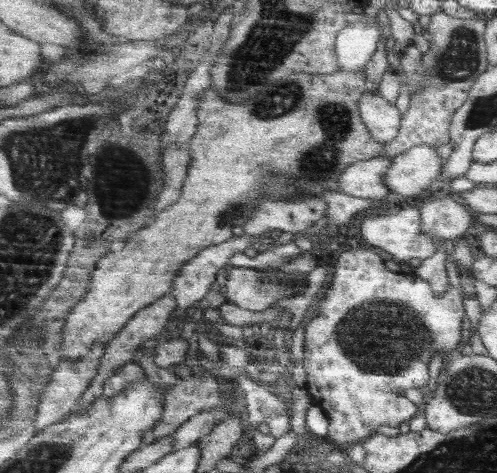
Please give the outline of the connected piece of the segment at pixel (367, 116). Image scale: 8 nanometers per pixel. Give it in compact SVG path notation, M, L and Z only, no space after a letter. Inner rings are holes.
M379 93L363 94L359 100L359 111L367 123L372 138L384 146L396 138L400 130L401 114L396 105Z

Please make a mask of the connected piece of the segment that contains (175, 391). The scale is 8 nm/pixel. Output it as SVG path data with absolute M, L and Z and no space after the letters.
M208 371L203 373L194 374L191 380L180 381L172 388L172 391L168 394L164 420L153 430L156 441L176 433L182 425L185 425L197 414L214 407L224 407L226 405L226 400L223 398L222 391L220 391L220 388L222 388L222 386L219 386L220 380L216 376L212 376Z

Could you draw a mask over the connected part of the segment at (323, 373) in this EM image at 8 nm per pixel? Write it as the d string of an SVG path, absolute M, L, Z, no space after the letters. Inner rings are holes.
M468 235L460 238L455 242L454 253L452 261L457 265L460 277L460 288L453 288L449 286L444 293L440 293L439 296L434 295L431 285L428 280L423 280L417 275L405 275L400 273L390 272L384 262L380 260L380 256L376 256L372 250L366 250L364 248L346 248L336 265L330 270L333 274L332 282L328 284L328 289L324 294L324 298L320 300L317 311L315 312L314 318L309 320L304 329L304 353L303 353L303 364L304 370L306 370L306 385L305 389L308 394L314 400L315 404L318 405L326 413L329 420L328 432L326 438L330 441L338 444L339 447L344 448L350 443L360 443L364 439L372 436L376 428L382 425L390 425L398 427L402 422L409 421L413 416L416 415L414 404L410 400L406 400L406 397L402 398L400 392L402 390L408 390L408 388L424 388L424 384L428 382L428 362L434 354L439 354L444 351L452 351L452 348L456 346L456 342L460 342L460 330L462 330L462 320L464 319L464 299L466 296L472 296L475 293L475 285L472 279L476 252L474 252L474 244L468 242Z

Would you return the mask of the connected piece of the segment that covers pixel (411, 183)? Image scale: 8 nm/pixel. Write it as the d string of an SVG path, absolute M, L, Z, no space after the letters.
M420 144L392 158L392 166L384 174L384 185L390 192L406 197L417 196L443 172L442 158L430 144Z

